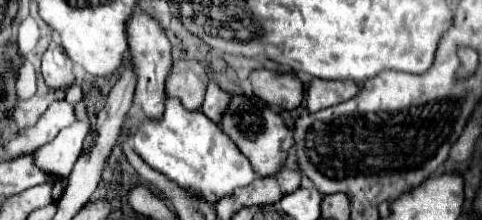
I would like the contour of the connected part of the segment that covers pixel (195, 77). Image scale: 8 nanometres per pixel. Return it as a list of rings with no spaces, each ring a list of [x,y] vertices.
[[[178,60],[166,80],[166,94],[182,102],[186,110],[198,110],[208,84],[206,68],[196,60]]]

